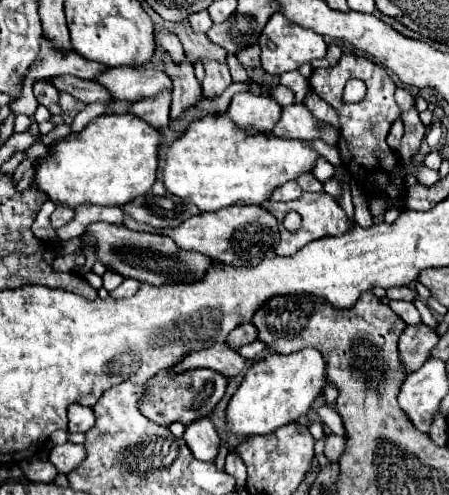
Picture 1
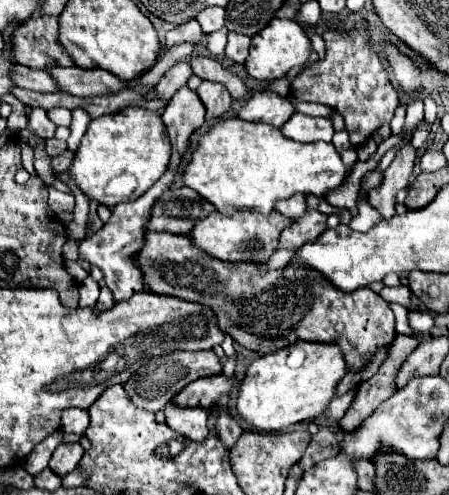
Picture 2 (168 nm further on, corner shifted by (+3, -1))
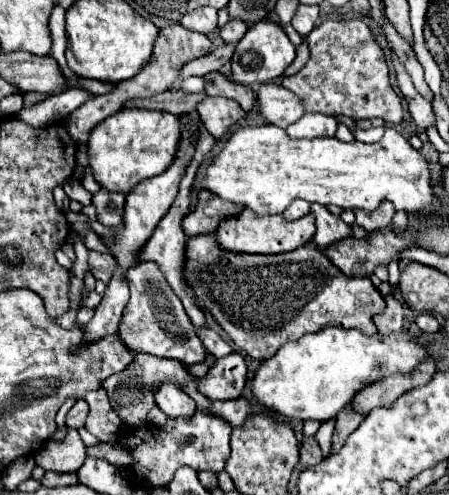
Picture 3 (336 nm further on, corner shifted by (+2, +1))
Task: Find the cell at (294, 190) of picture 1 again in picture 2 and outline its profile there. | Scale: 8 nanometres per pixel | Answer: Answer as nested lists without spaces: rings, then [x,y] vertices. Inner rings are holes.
[[[293,194],[291,198],[287,200],[277,200],[275,204],[275,210],[281,212],[283,216],[295,220],[297,216],[303,216],[303,212],[307,210],[307,204],[305,204],[305,196],[303,194]]]

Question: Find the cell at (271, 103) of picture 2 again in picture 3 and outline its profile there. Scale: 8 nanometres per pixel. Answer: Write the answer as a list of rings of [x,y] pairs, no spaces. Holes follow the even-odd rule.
[[[262,84],[258,90],[258,106],[262,116],[280,128],[296,122],[304,114],[302,100],[280,84]]]

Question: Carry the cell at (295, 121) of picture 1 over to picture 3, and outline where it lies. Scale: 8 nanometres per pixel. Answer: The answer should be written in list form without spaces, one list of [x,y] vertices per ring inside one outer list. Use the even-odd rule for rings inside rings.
[[[304,114],[298,122],[286,128],[290,138],[318,138],[318,136],[334,136],[336,134],[336,118],[322,114]]]

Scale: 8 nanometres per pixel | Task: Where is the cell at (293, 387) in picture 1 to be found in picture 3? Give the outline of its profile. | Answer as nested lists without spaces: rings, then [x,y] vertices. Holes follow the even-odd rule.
[[[328,326],[284,344],[272,358],[264,360],[252,380],[252,392],[262,406],[282,416],[326,422],[336,418],[366,384],[384,382],[394,374],[410,374],[428,356],[420,340],[406,332],[366,336],[360,330]]]

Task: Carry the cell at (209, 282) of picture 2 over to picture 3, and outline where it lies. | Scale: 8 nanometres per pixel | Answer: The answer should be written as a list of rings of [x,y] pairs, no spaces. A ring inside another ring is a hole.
[[[206,234],[206,236],[196,236],[196,238],[190,238],[188,240],[188,248],[186,248],[186,256],[188,256],[188,262],[186,262],[186,278],[188,278],[188,284],[196,290],[196,298],[200,302],[202,308],[208,308],[208,312],[216,318],[216,322],[226,330],[226,334],[234,340],[234,344],[246,352],[250,358],[254,360],[268,360],[272,358],[286,342],[290,340],[298,340],[302,338],[304,334],[308,332],[318,332],[326,326],[338,326],[338,328],[356,328],[364,334],[376,334],[376,326],[372,322],[372,316],[384,312],[386,308],[386,302],[382,298],[382,294],[372,286],[370,278],[368,276],[346,276],[342,270],[338,270],[318,248],[312,248],[314,244],[308,244],[308,246],[302,246],[302,248],[296,248],[292,252],[284,252],[284,254],[270,254],[270,256],[264,256],[264,254],[232,254],[232,252],[226,252],[220,248],[220,244],[216,242],[216,238],[212,234]]]

